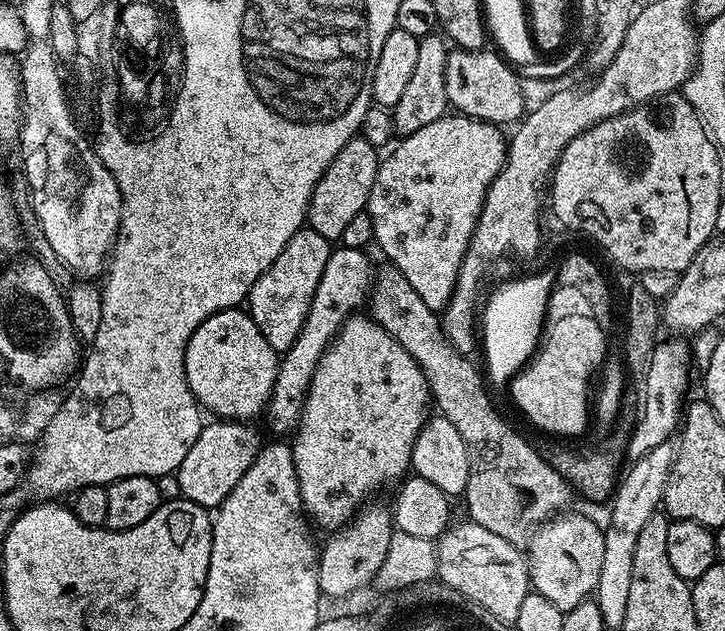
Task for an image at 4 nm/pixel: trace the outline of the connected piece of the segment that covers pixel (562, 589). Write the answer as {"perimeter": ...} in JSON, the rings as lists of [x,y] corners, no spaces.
{"perimeter":[[[565,511],[545,520],[532,533],[526,544],[526,559],[531,587],[542,598],[550,598],[554,606],[564,613],[574,610],[589,599],[598,586],[598,574],[602,574],[602,550],[604,530],[588,516],[580,512]]]}

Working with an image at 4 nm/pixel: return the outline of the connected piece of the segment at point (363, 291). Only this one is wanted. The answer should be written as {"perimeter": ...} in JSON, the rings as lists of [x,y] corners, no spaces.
{"perimeter":[[[333,247],[330,258],[326,258],[326,270],[322,270],[322,278],[318,278],[318,290],[314,290],[314,298],[310,302],[310,310],[306,314],[306,322],[294,338],[294,346],[283,353],[280,369],[272,387],[272,396],[268,399],[266,417],[268,424],[277,432],[277,437],[284,438],[295,433],[300,423],[302,406],[308,396],[310,378],[318,366],[324,351],[328,349],[333,338],[340,332],[348,317],[359,313],[360,308],[369,303],[374,279],[374,263],[367,251],[359,248]]]}

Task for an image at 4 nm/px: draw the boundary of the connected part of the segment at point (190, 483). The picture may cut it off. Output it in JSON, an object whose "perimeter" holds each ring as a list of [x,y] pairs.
{"perimeter":[[[222,418],[210,422],[212,423],[205,423],[201,427],[198,438],[182,460],[182,466],[177,468],[176,479],[178,478],[178,488],[181,491],[179,493],[185,499],[212,510],[229,496],[253,464],[262,447],[262,439],[252,428],[253,425],[245,421]]]}

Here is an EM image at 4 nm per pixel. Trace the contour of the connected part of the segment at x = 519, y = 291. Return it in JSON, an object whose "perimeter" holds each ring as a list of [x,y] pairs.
{"perimeter":[[[551,268],[528,275],[513,277],[497,285],[483,305],[480,342],[486,358],[486,376],[491,385],[493,383],[505,387],[539,347],[544,319],[547,316],[548,300],[557,283],[557,271]]]}

